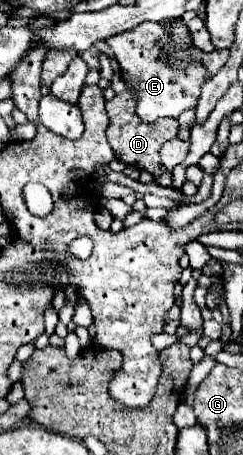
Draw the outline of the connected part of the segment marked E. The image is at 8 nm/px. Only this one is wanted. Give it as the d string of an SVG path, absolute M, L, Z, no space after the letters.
M146 22L130 32L112 36L106 44L114 50L114 56L122 70L122 80L126 88L134 94L136 116L142 122L156 122L158 118L178 118L184 110L194 108L200 96L200 88L210 80L210 72L194 58L188 60L186 68L180 70L170 64L164 54L164 46L170 42L170 34L158 22Z

